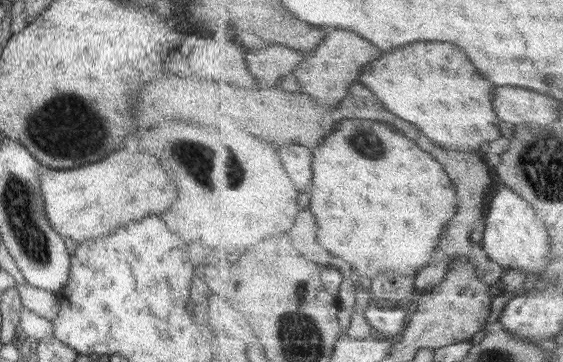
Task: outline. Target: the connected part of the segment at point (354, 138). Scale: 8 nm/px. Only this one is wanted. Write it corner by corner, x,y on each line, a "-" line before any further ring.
345,119
335,126
335,131
327,136
317,148
313,149
312,153
314,154
313,172
315,174
313,174
313,178
315,180
313,180
313,192
311,192
313,204
311,204
309,210
316,218
317,224
319,224
317,242
325,250
329,250
329,252
340,256
351,264
356,270
356,276
366,277
369,280
379,276
382,272
396,272
403,276
417,276
431,260
434,261
436,258
440,258
437,255
437,247
441,243
443,226
447,229
448,222
456,216
456,194
453,182
450,182
446,170
443,170
443,166
437,162
437,159
430,152
419,148
406,134
400,133
389,123
371,119

